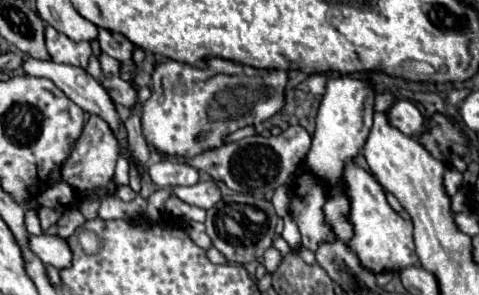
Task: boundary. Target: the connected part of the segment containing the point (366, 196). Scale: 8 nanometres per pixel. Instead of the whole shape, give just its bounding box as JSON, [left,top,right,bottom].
[342,163,418,273]

